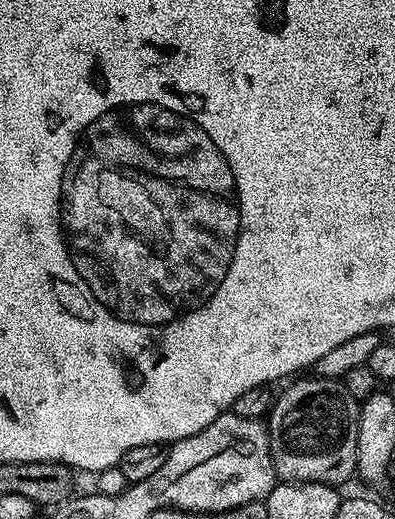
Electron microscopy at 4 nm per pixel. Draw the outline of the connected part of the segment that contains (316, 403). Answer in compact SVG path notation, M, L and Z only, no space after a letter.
M310 379L288 383L288 388L274 397L269 413L269 439L271 448L283 450L283 456L321 454L323 440L343 438L345 434L337 428L345 428L347 420L359 420L359 404L339 380Z

